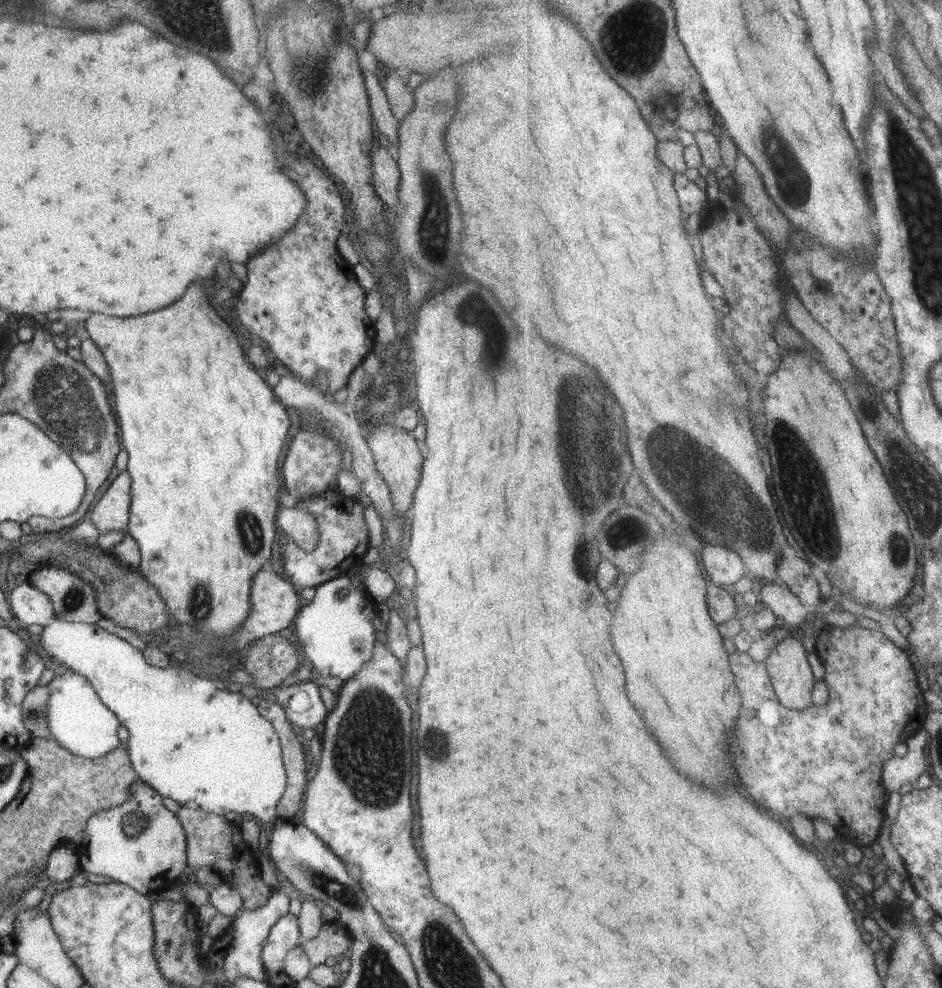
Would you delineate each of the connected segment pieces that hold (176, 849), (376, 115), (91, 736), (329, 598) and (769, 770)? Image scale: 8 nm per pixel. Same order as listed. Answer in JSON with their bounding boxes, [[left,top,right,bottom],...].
[[76,782,191,895],[361,68,400,146],[48,669,123,759],[294,575,376,680],[732,625,926,848]]

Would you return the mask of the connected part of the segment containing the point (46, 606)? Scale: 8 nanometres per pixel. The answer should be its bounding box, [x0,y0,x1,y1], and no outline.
[10,582,57,627]

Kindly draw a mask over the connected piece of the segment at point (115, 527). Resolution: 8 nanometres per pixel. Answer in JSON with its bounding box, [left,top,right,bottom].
[89,471,131,534]

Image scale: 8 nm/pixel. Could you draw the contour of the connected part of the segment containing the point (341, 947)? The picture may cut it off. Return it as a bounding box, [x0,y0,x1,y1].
[299,920,351,967]

